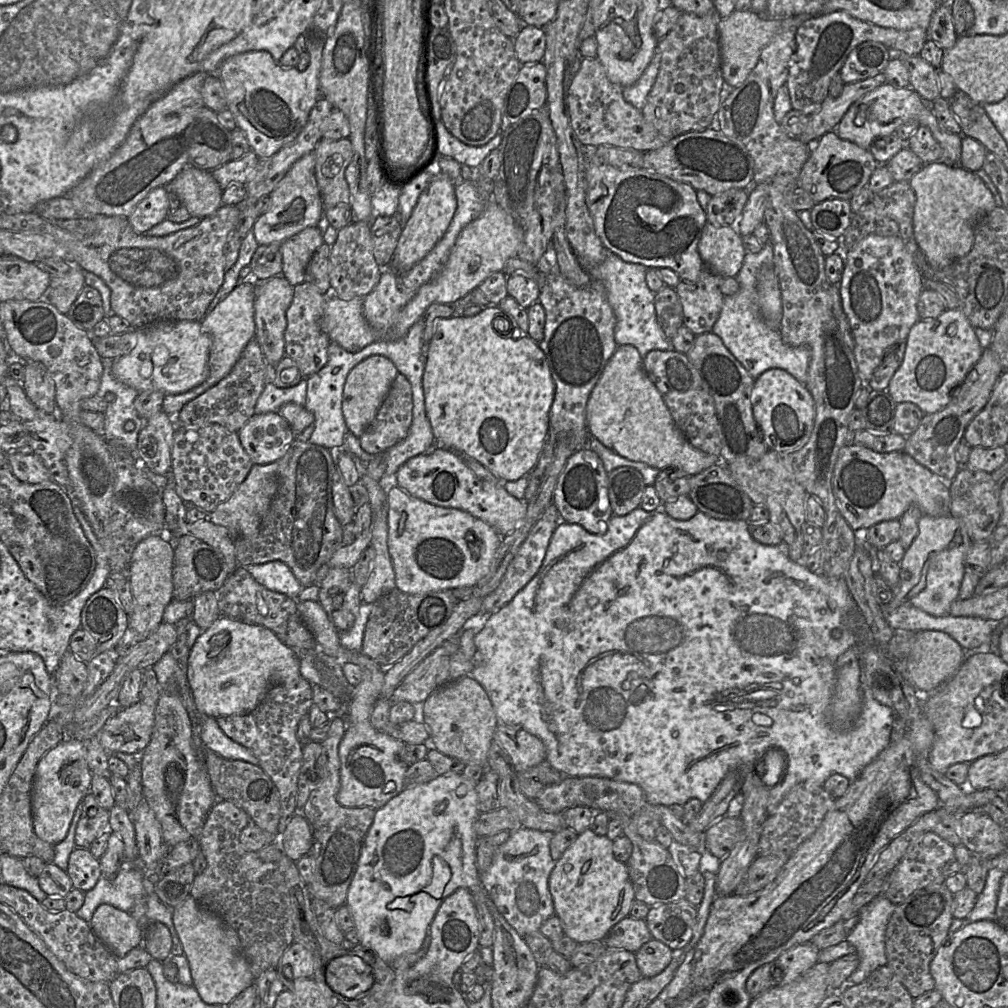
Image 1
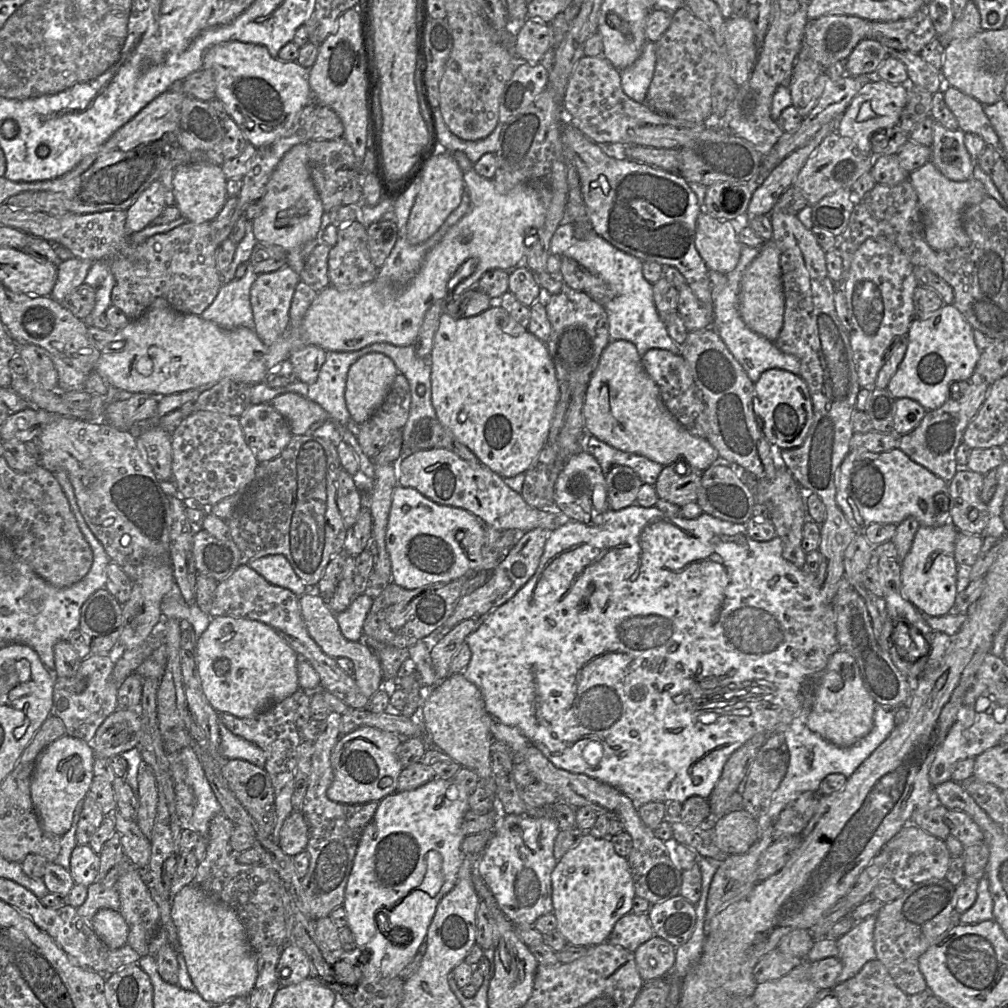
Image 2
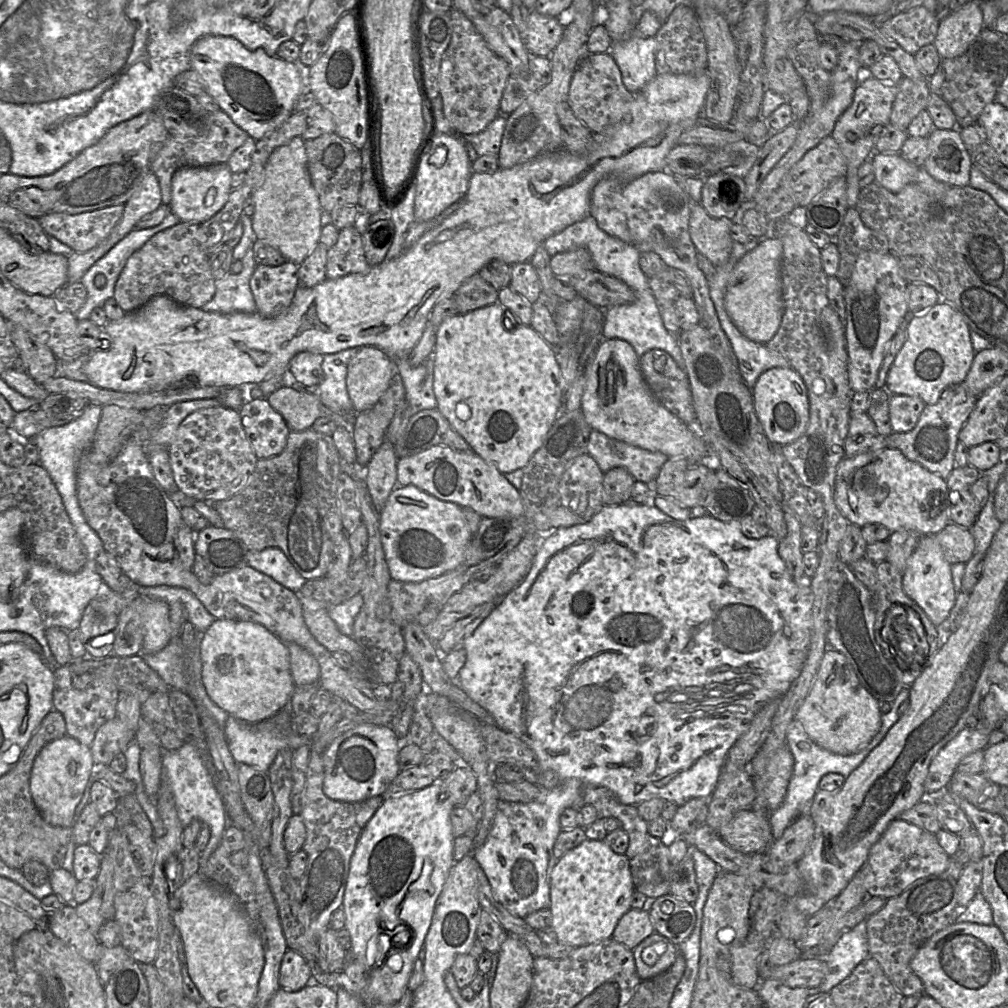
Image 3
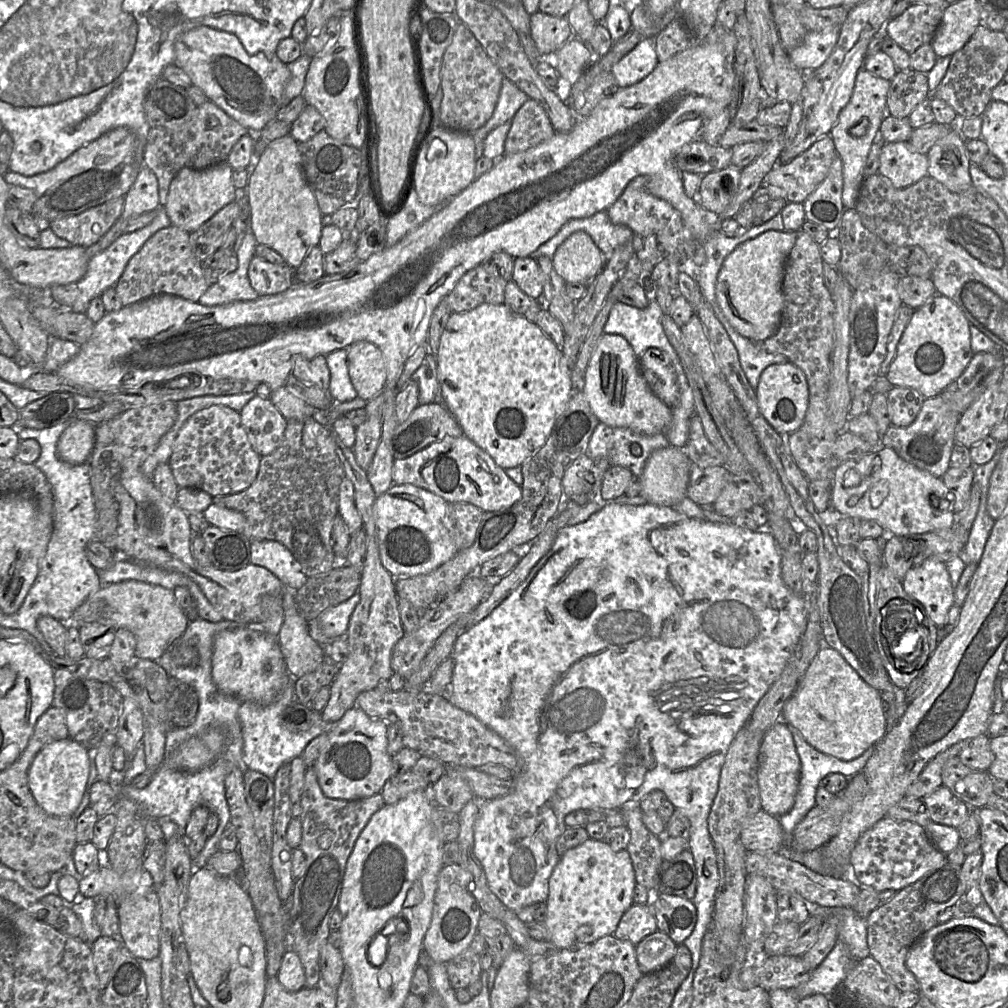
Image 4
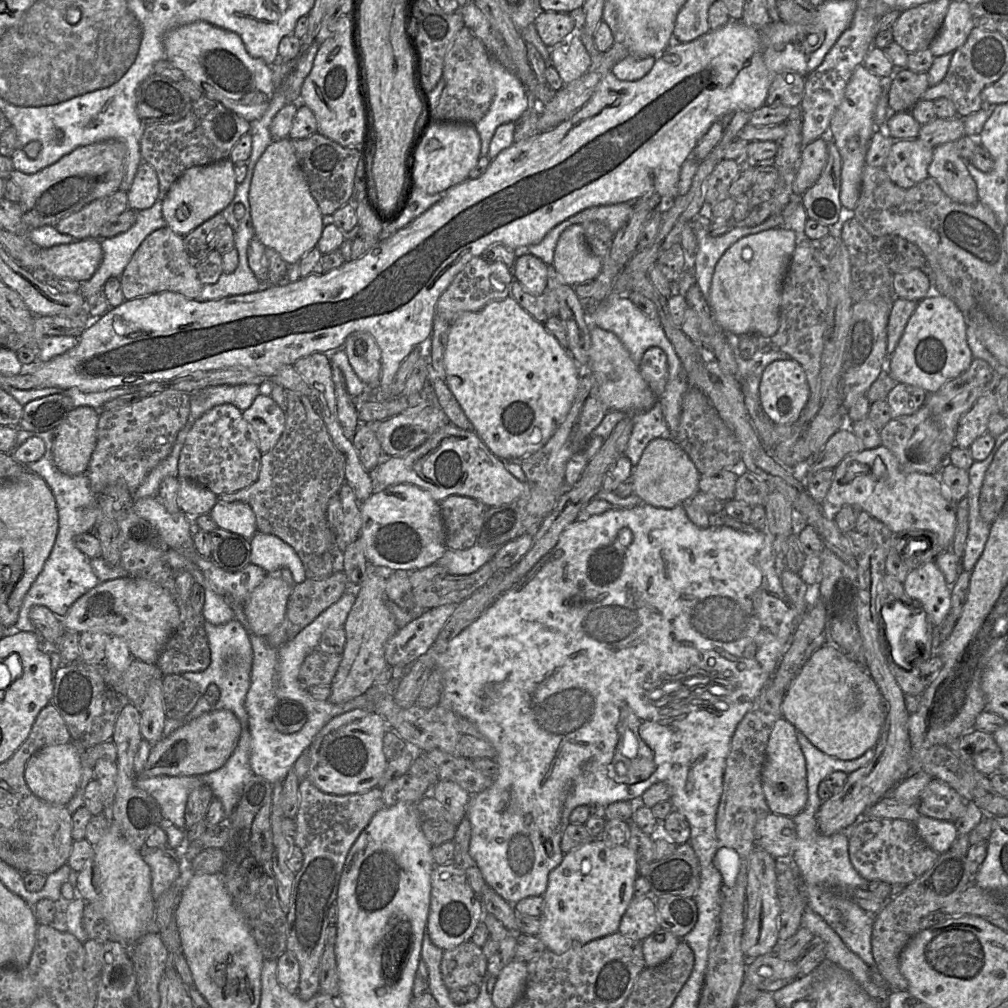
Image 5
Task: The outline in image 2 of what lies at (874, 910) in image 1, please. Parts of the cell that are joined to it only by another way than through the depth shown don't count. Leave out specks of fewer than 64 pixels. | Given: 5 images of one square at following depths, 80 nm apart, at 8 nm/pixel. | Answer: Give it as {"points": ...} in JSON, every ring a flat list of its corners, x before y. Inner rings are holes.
{"points":[[876,915,855,923,846,934,836,939,837,958,841,961,842,971,837,983,854,977,871,960,876,960,874,947,874,928]]}

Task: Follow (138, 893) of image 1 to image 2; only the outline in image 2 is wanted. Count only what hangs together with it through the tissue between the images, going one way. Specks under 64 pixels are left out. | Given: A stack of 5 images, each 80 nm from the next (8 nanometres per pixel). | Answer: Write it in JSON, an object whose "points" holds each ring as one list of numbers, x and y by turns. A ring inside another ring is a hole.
{"points":[[95,881,88,886,85,902,76,908,87,924,92,926,94,915,102,908,120,911,120,898,116,883,112,888,106,888,100,881]]}

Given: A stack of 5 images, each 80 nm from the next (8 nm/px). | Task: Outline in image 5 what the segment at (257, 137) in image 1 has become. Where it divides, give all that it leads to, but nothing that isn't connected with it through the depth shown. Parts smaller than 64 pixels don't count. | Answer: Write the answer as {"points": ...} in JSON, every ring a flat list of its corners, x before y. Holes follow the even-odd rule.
{"points":[[196,21,171,29,165,34,163,43,166,59,180,69,185,78,192,81,206,97,220,102,248,122,261,118,268,109,275,92,271,66,260,58,250,56,236,33,205,21]]}

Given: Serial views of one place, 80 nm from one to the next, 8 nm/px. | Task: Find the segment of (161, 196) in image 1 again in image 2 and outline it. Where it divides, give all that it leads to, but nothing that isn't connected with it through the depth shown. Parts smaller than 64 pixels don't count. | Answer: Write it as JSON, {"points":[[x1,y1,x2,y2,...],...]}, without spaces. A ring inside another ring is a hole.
{"points":[[156,180,126,210,125,227,128,234,145,229,162,213,166,206,164,191,160,180]]}

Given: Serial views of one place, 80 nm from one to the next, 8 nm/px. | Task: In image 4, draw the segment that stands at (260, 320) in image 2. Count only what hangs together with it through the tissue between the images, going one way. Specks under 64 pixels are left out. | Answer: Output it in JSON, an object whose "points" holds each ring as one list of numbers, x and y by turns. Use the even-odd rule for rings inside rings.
{"points":[[254,255,249,264,248,278,259,296,274,295,295,283,295,270,289,266,276,266]]}

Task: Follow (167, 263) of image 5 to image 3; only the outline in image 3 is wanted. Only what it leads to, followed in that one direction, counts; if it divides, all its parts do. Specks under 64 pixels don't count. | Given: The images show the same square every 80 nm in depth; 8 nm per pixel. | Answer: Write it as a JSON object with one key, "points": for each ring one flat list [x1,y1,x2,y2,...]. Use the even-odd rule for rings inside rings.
{"points":[[180,222,151,237,129,257,117,279,113,295,122,310,126,313,133,312,158,295,168,296,179,304,194,308,201,308,212,299,216,290,216,281,211,273,209,256,203,252,198,241,198,231,198,224]]}

